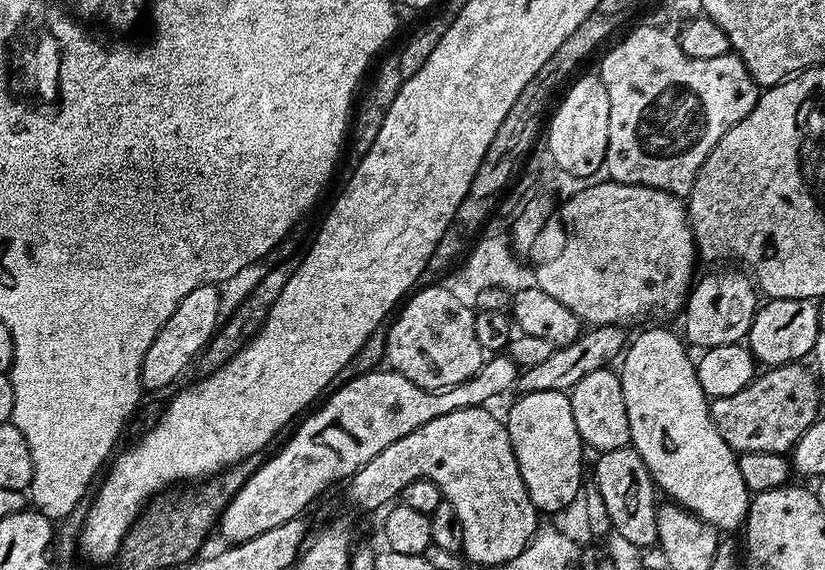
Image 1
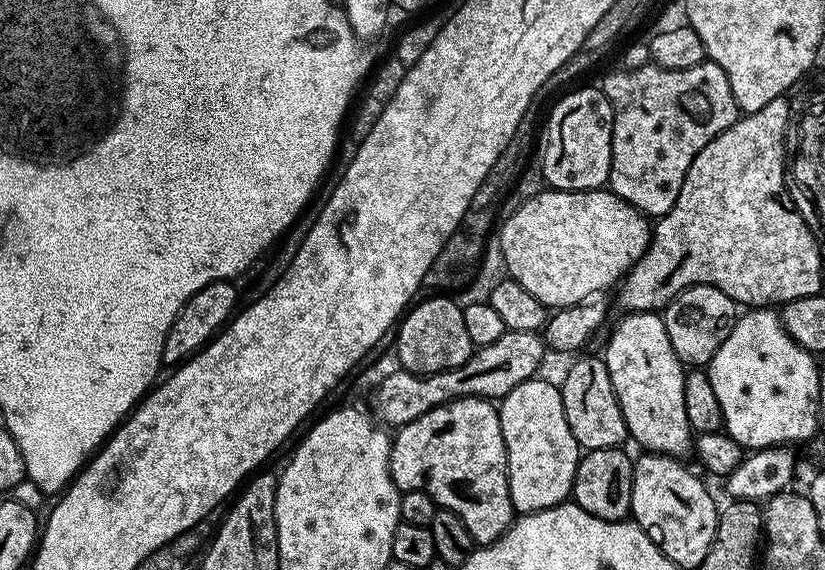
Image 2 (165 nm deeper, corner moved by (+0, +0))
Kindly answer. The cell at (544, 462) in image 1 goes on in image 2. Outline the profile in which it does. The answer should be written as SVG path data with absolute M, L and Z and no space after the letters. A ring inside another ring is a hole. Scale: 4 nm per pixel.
M533 378L514 386L499 401L502 438L508 463L510 502L517 513L537 512L565 503L571 497L574 474L582 455L580 443L566 422L559 387Z

